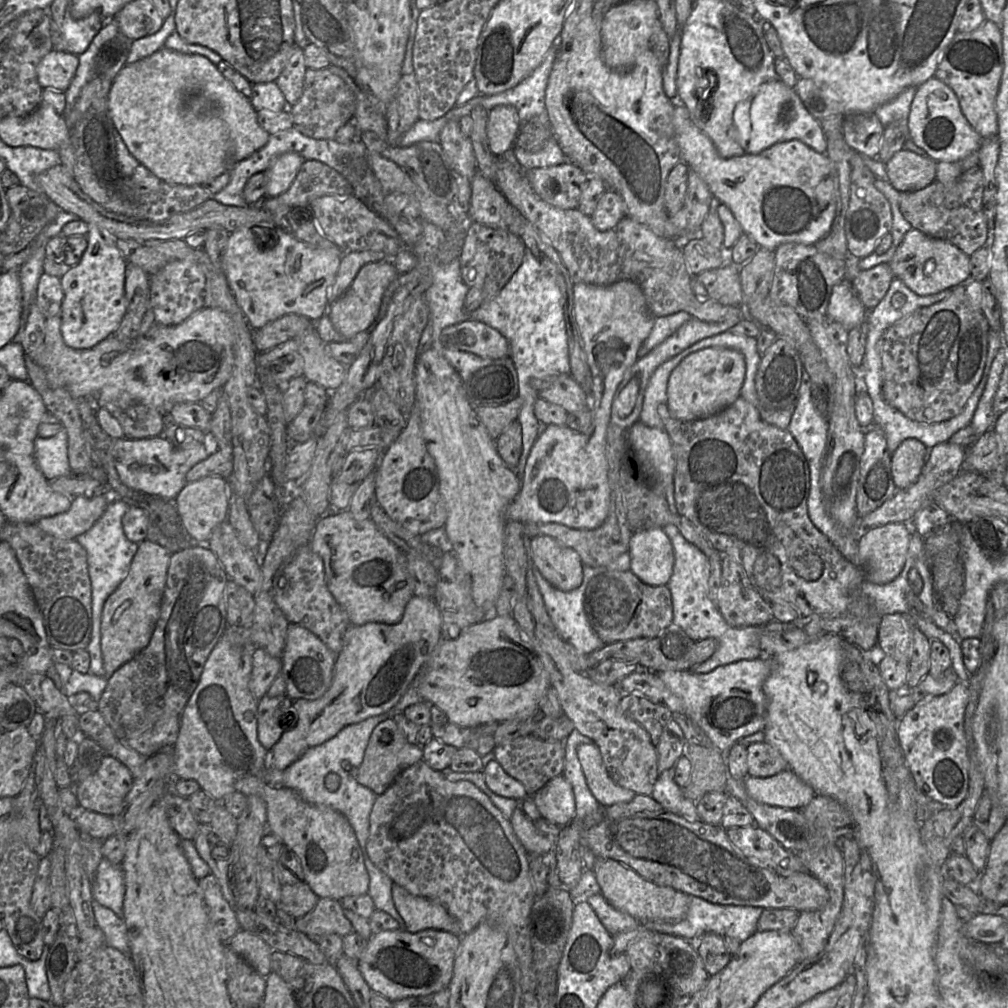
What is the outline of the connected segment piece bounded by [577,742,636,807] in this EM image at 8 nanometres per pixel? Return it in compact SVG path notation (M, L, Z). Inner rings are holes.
M580 744L577 747L577 755L580 760L587 785L600 803L607 807L617 803L631 801L636 793L617 785L609 776L603 763L601 752L596 744Z

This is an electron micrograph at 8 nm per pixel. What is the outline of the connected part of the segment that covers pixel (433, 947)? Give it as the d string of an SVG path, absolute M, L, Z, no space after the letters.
M400 928L371 934L358 960L358 968L371 991L392 1002L426 996L448 988L460 941L461 936L435 929L410 933Z

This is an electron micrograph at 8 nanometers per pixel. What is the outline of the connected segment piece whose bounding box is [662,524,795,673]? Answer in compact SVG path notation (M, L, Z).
M667 524L662 529L666 533L666 535L669 537L669 539L671 540L672 546L673 546L673 550L674 550L674 554L675 554L675 563L674 563L674 567L673 567L673 573L672 573L672 576L671 576L671 578L670 578L668 584L667 584L669 589L670 589L671 596L672 596L673 622L676 625L678 625L679 627L681 627L684 630L684 632L694 641L700 641L700 640L704 640L706 638L714 638L717 641L717 643L718 643L716 651L714 652L714 654L709 659L707 659L706 661L704 661L704 662L702 662L700 664L695 665L691 670L678 670L678 671L691 671L691 672L696 672L696 673L708 673L708 672L714 670L717 667L724 666L724 665L727 665L727 664L730 664L730 663L733 663L733 662L736 662L736 661L739 661L739 660L743 660L743 659L744 660L750 660L750 659L759 658L763 654L763 652L761 650L761 644L760 644L760 637L761 637L761 634L763 632L763 627L764 627L764 630L774 631L774 630L782 630L783 627L795 626L793 623L781 623L781 622L779 622L777 620L773 620L773 621L767 623L764 626L733 627L733 626L729 625L725 621L723 616L721 615L721 613L720 613L720 611L718 609L718 606L715 605L711 601L711 599L709 598L708 580L709 580L709 573L710 573L710 565L709 565L709 558L708 558L708 556L704 552L702 552L698 547L696 547L695 545L693 545L689 541L687 541L684 538L684 536L680 533L680 531L677 528L677 526L675 526L674 524Z

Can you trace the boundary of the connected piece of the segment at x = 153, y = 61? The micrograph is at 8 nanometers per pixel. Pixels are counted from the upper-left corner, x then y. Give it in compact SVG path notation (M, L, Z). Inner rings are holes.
M164 47L134 63L125 64L112 82L108 108L130 153L141 165L169 184L206 185L263 147L270 135L259 125L250 98L237 91L208 58ZM189 93L204 96L211 104L210 110L201 110L197 101L191 107L187 106L185 98Z

